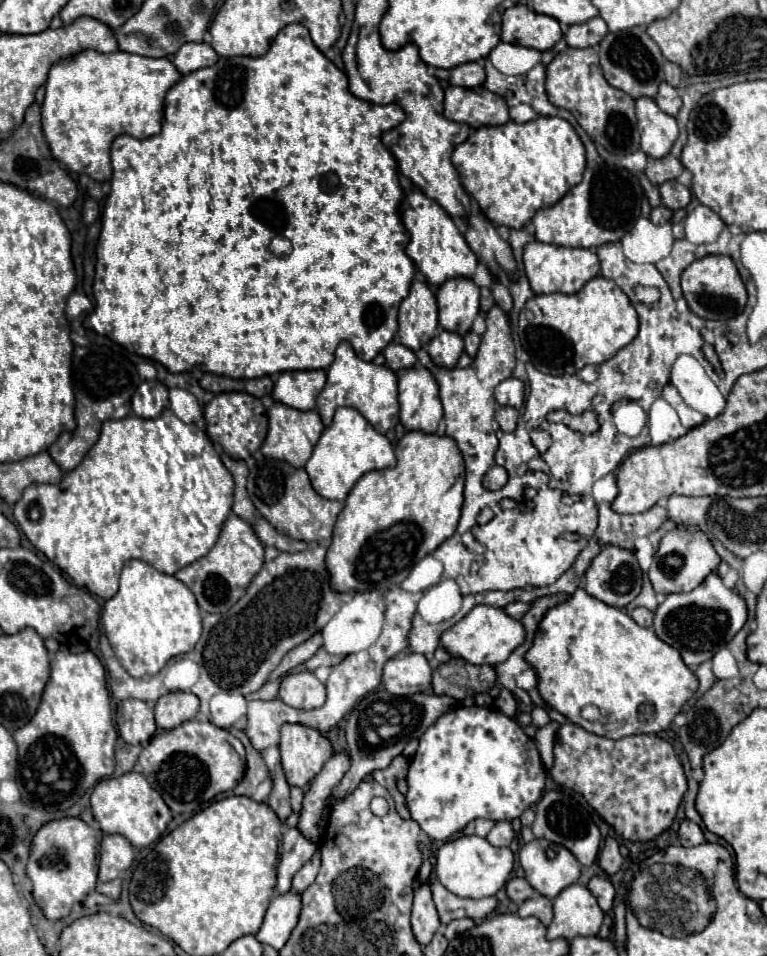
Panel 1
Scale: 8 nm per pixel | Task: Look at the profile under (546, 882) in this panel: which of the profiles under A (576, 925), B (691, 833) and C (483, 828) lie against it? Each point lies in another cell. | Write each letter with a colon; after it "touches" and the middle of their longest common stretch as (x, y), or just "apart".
A: touches (564, 888)
B: apart
C: apart

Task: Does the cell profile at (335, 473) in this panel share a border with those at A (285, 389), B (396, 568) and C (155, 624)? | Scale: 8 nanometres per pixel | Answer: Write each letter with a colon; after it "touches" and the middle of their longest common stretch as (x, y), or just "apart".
A: apart
B: touches (373, 470)
C: apart

